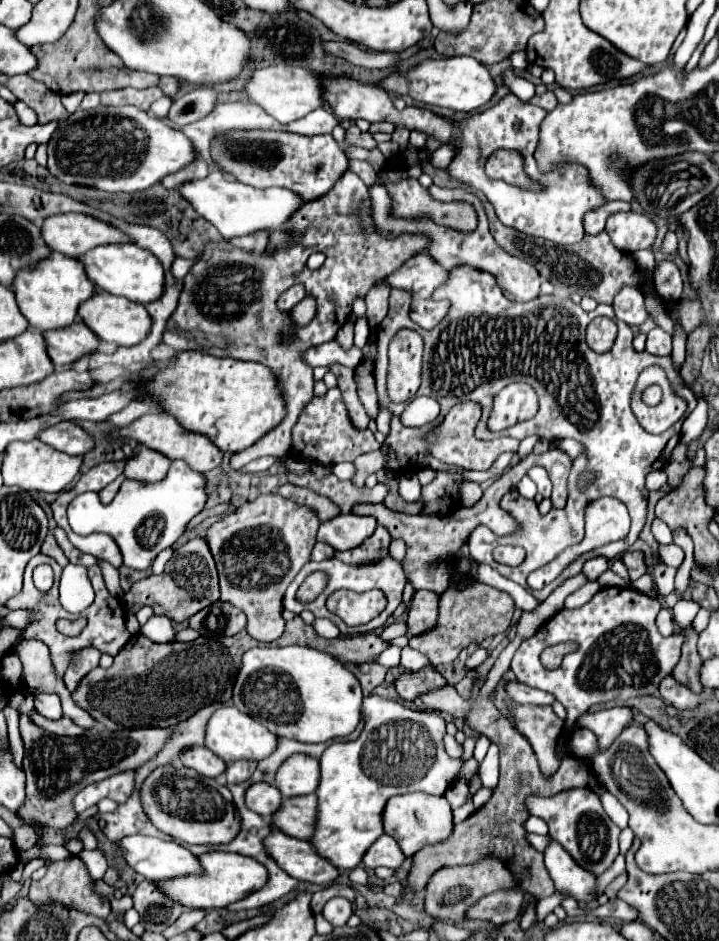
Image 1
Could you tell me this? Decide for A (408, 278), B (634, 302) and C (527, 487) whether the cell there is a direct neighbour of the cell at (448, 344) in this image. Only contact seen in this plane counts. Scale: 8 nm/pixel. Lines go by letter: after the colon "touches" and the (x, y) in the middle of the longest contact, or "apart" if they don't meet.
A: touches (406, 290)
B: touches (618, 318)
C: touches (523, 496)

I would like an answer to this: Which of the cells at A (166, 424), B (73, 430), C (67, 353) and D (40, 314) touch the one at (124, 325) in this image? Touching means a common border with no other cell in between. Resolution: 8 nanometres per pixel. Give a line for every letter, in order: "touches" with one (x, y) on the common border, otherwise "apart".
A: apart
B: apart
C: touches (91, 328)
D: touches (84, 302)

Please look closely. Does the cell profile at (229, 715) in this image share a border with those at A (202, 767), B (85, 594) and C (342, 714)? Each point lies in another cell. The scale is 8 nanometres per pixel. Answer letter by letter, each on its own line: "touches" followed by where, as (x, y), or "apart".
A: touches (216, 754)
B: apart
C: touches (255, 719)

